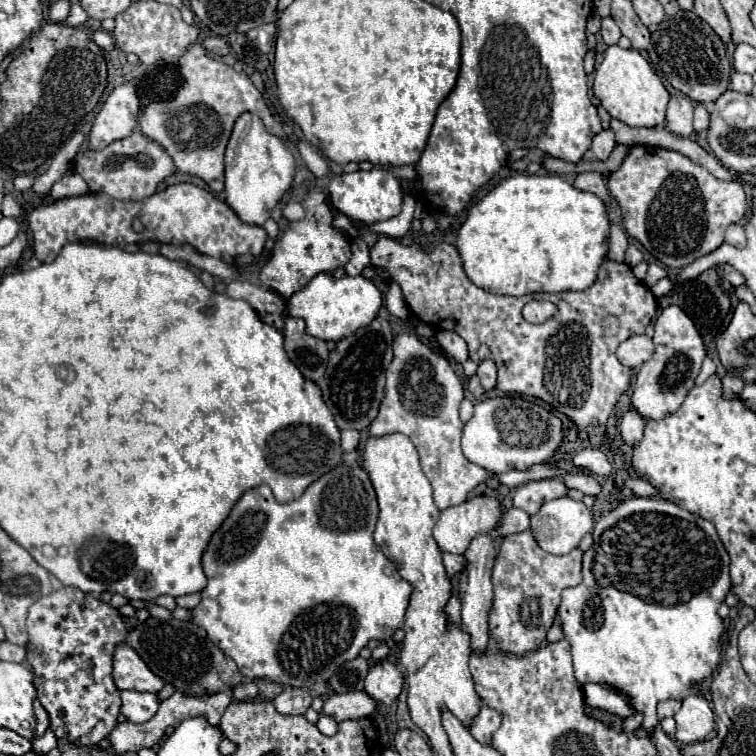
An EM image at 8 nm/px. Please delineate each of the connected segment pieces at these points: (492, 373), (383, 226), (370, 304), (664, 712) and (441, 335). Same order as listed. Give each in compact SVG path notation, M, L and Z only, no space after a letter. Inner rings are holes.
M482 361L478 365L478 377L480 377L484 391L492 391L494 385L496 385L496 365L494 365L494 361Z
M406 195L400 215L396 215L392 219L386 219L386 221L380 221L380 223L374 223L374 225L370 225L370 229L378 235L400 239L410 229L412 217L414 217L414 197Z
M328 273L316 275L302 291L290 297L288 315L302 317L306 321L306 333L324 341L340 341L352 335L356 329L372 323L382 307L382 293L364 277L340 277L334 279Z
M666 699L666 701L660 701L660 703L658 703L658 719L672 717L678 709L680 709L680 701L678 701L678 699Z
M438 331L436 333L436 341L440 343L440 347L450 355L454 357L458 363L464 363L468 359L468 349L466 349L466 343L460 335L456 335L454 331Z

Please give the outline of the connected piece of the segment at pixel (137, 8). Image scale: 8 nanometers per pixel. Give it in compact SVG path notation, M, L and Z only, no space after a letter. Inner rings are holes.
M134 1L124 13L116 17L116 29L114 29L114 41L116 47L124 53L134 53L140 63L154 65L158 61L178 61L184 51L196 43L200 35L198 23L184 23L180 17L180 11L172 5L164 5L158 1Z

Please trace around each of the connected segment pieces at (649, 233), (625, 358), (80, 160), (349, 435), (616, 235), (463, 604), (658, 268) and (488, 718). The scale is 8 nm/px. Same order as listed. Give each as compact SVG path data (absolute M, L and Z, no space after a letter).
M648 145L630 147L620 169L608 177L608 189L620 205L628 235L674 269L716 251L726 227L738 223L748 209L742 183L720 181L686 155Z
M634 335L628 341L624 341L616 351L620 363L624 363L630 369L638 369L652 355L654 355L654 343L648 335Z
M134 131L130 137L114 141L102 151L80 151L74 159L74 169L82 175L82 179L94 193L106 193L114 199L140 201L154 195L158 183L164 177L172 175L176 171L176 165L156 141L148 139L140 131Z
M352 429L342 431L342 449L344 449L346 453L352 451L352 449L356 449L358 441L360 441L360 433L358 433L358 431L352 431Z
M610 221L610 249L608 257L614 261L624 261L624 251L628 247L628 237L620 225Z
M486 533L474 537L472 543L470 543L470 547L466 549L464 557L468 559L468 565L462 571L458 591L452 595L452 599L446 605L446 613L448 613L448 621L450 623L454 623L454 625L458 625L458 627L462 627L464 631L470 633L472 649L478 651L478 653L482 653L486 649L486 643L488 643L488 611L492 607L490 569L494 565L494 557L496 557L494 541Z
M650 263L650 269L648 269L648 275L646 275L646 279L644 279L644 283L648 285L648 287L652 287L658 279L662 279L662 277L666 277L666 269L662 267L662 265L658 265L658 263Z
M488 705L482 707L482 711L478 713L478 717L472 721L470 725L470 733L474 735L474 739L478 743L484 743L484 745L490 745L492 743L492 733L500 727L500 715L490 709Z

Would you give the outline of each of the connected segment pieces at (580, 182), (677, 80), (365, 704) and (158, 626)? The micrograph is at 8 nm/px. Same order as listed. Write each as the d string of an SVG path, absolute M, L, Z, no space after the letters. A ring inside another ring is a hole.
M580 173L580 175L576 175L574 187L580 189L580 191L588 191L588 193L598 195L604 201L606 209L610 209L610 193L608 193L604 177L600 173Z
M678 11L674 17L666 17L662 23L650 27L650 31L654 51L660 57L660 63L656 65L660 79L700 105L714 103L728 89L730 61L726 55L726 45L696 13Z
M348 691L336 693L324 701L326 715L334 717L338 723L346 719L360 719L370 717L376 711L376 701L366 691Z
M150 617L128 633L126 643L144 659L144 663L158 677L188 695L210 695L232 689L244 681L236 663L228 655L224 655L224 651L220 651L216 643L208 639L204 629L194 623L178 619L160 621L156 617Z

